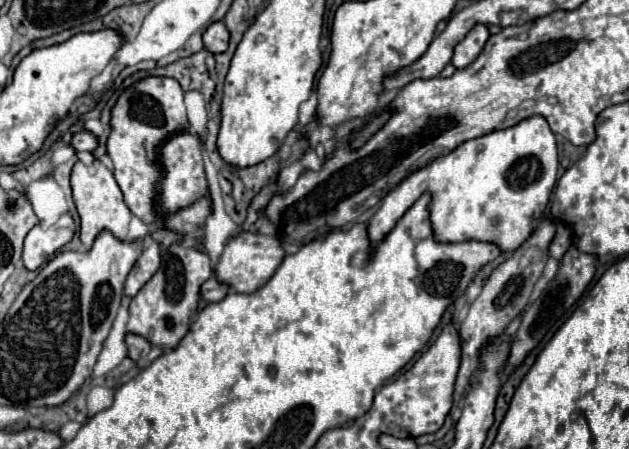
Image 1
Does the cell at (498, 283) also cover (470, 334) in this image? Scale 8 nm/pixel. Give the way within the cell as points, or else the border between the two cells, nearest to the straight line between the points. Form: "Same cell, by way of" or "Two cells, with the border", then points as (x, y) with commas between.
Same cell, by way of (478, 308)

